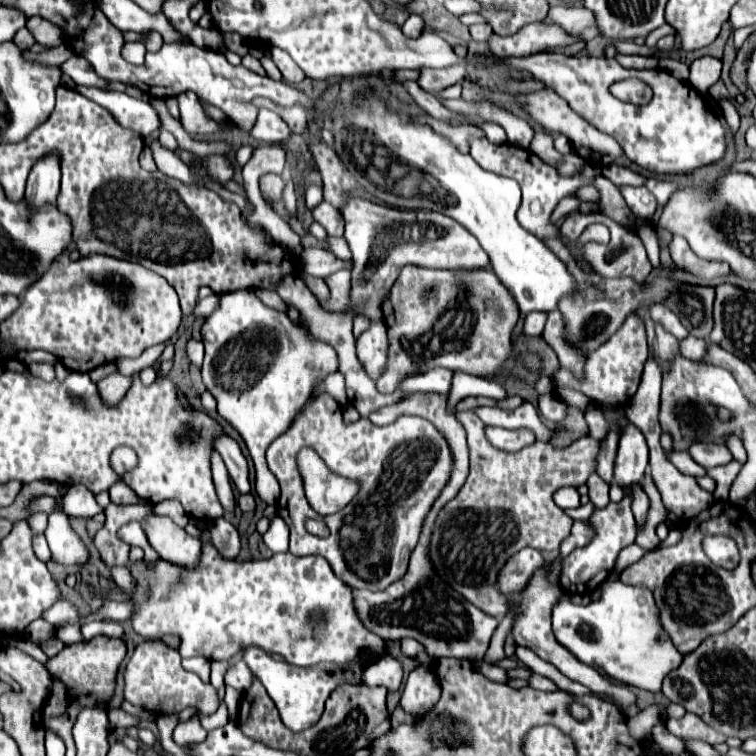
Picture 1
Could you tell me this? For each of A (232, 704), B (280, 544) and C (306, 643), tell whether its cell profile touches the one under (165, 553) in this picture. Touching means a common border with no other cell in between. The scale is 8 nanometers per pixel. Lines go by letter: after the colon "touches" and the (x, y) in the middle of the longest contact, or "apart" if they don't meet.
A: apart
B: apart
C: touches (182, 567)

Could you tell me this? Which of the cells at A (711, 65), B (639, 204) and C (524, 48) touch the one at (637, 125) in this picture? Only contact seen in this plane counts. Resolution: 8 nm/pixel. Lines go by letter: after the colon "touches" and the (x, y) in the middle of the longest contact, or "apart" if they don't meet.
A: touches (693, 86)
B: apart
C: touches (527, 55)

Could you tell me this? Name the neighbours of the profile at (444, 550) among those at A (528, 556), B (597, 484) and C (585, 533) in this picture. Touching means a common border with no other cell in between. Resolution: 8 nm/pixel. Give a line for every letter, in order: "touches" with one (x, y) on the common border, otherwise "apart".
A: touches (504, 565)
B: touches (589, 474)
C: touches (567, 536)

